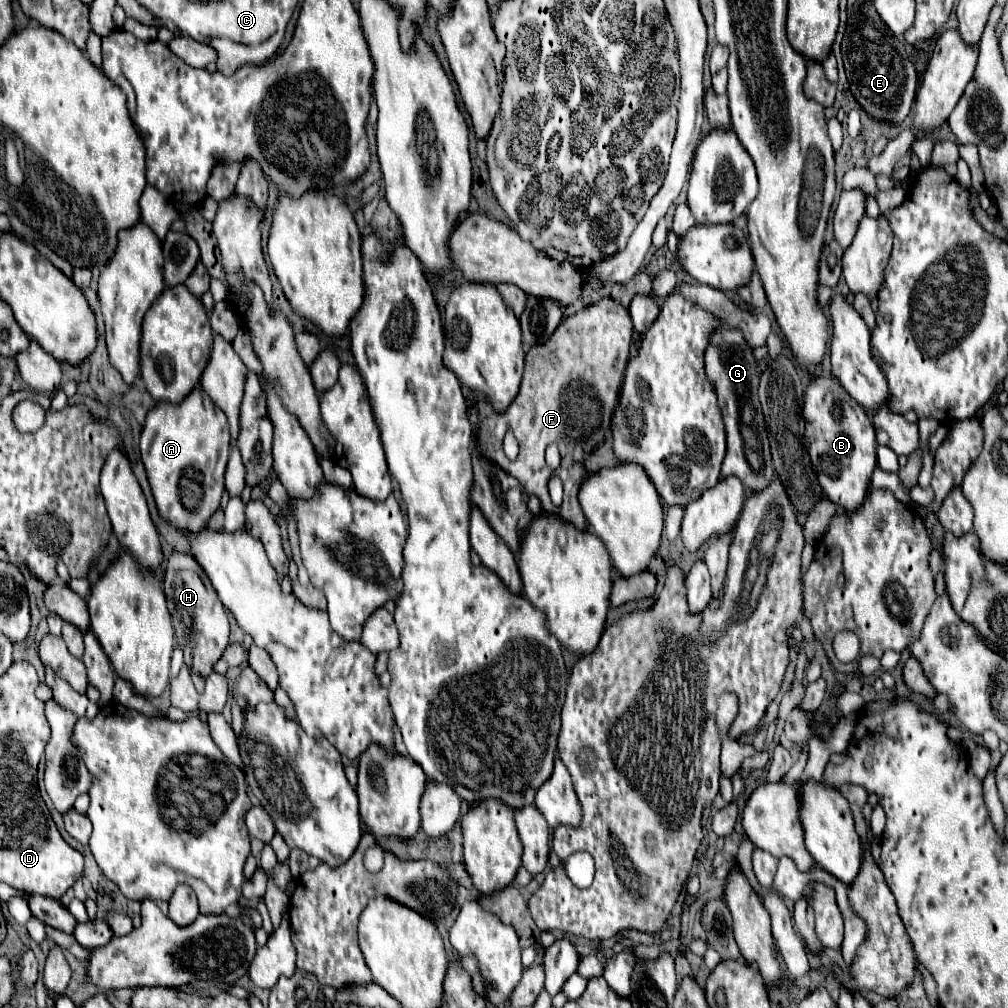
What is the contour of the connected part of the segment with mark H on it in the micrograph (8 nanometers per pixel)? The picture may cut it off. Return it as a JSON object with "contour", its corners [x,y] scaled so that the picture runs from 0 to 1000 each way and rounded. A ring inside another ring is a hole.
{"contour":[[[171,547],[171,551],[167,553],[167,563],[163,568],[163,588],[167,594],[167,606],[171,610],[175,636],[183,644],[183,658],[192,668],[204,672],[210,666],[210,660],[226,642],[228,618],[224,612],[224,602],[218,598],[206,570],[202,570],[202,564],[194,557],[194,553],[179,547]]]}

